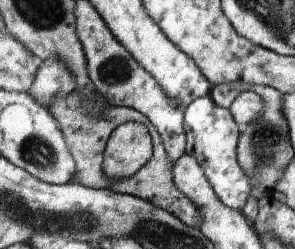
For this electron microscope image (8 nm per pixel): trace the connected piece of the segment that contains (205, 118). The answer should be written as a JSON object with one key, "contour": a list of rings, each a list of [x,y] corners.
{"contour":[[[204,96],[185,109],[183,124],[187,132],[187,152],[199,160],[212,187],[215,188],[216,195],[228,207],[242,211],[251,194],[252,185],[237,160],[237,143],[241,133],[230,110],[218,106],[211,97]]]}

